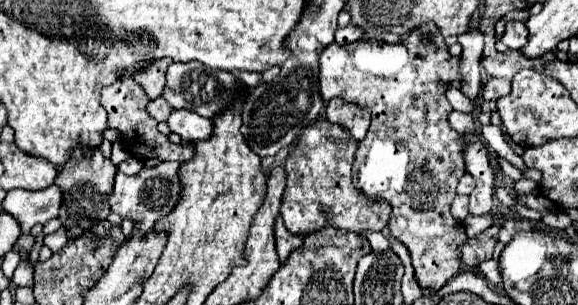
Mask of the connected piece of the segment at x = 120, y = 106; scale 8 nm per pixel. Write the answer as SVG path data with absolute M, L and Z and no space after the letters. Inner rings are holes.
M143 60L143 62L137 62L135 66L129 66L127 70L123 70L123 74L111 86L101 90L101 106L107 110L107 116L109 116L107 124L109 124L109 128L115 128L121 134L121 142L123 142L125 150L137 160L151 158L151 160L159 160L159 162L167 162L167 160L187 162L195 156L195 146L193 144L171 144L169 138L157 130L157 120L147 112L149 98L147 98L145 90L133 80L133 74L141 72L149 64L151 64L151 60Z

